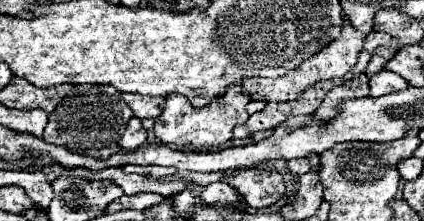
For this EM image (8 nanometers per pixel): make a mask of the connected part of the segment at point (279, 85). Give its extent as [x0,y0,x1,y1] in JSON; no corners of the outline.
[241,20,364,102]

